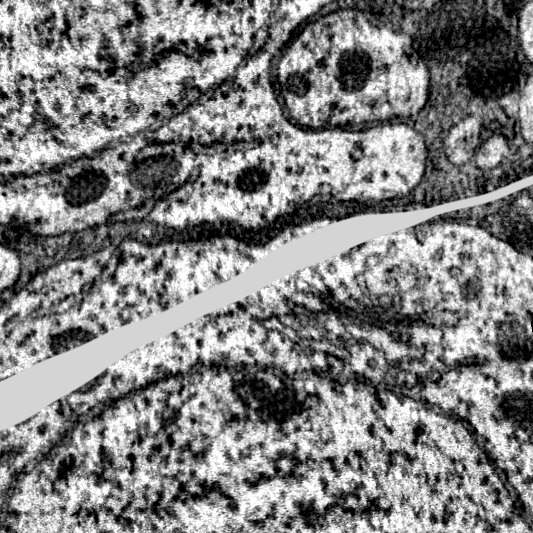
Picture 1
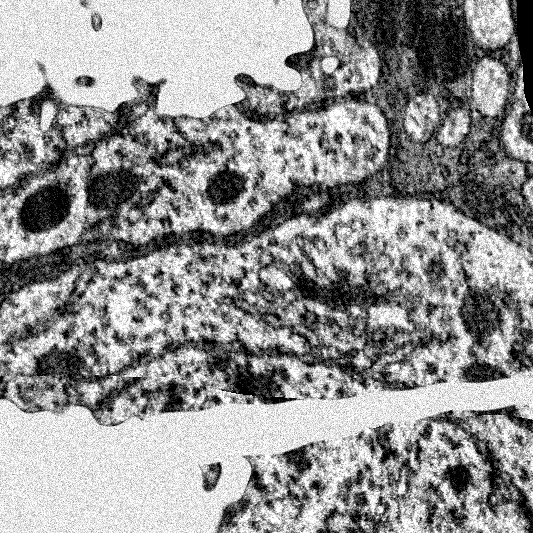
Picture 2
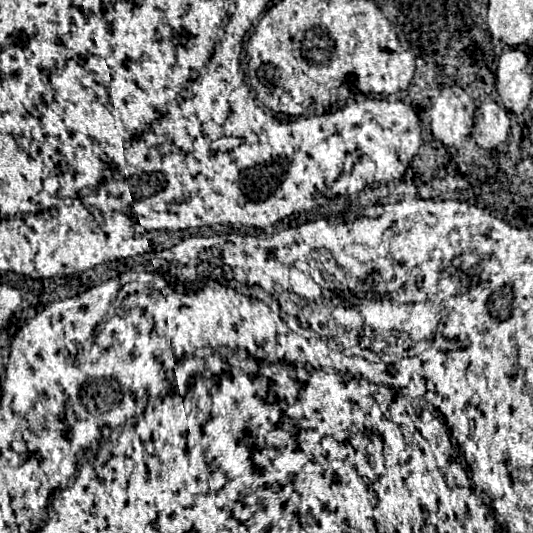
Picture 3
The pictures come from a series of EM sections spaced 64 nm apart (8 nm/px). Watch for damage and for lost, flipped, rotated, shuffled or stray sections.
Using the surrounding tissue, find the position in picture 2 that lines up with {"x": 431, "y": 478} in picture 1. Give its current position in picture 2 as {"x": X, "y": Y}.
{"x": 436, "y": 487}

